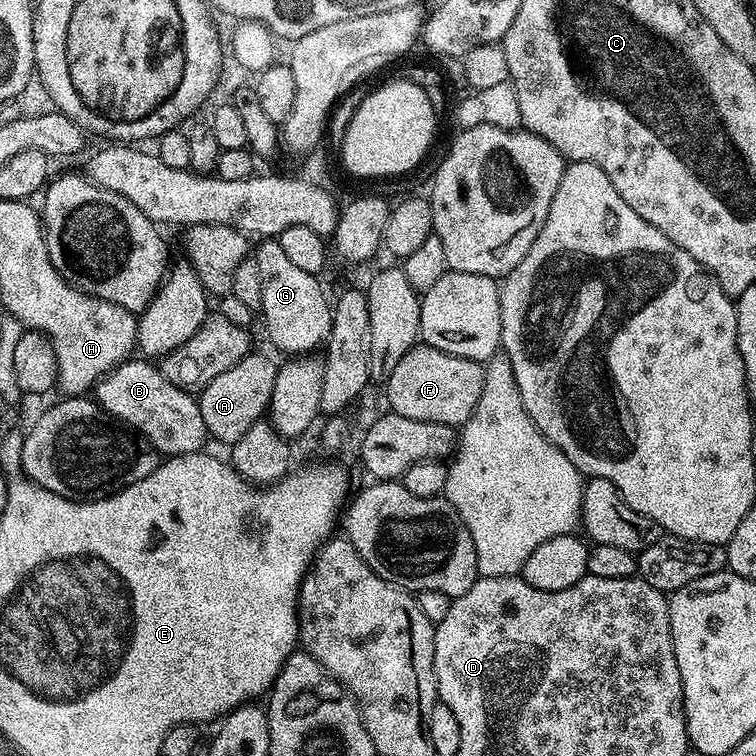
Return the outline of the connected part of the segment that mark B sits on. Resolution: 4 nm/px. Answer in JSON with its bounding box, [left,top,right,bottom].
[95,358,210,457]

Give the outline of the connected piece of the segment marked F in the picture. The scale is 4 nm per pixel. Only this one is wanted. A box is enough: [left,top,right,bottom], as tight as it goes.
[386,342,485,426]

